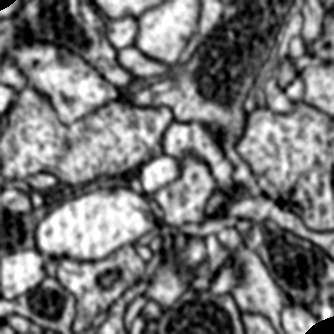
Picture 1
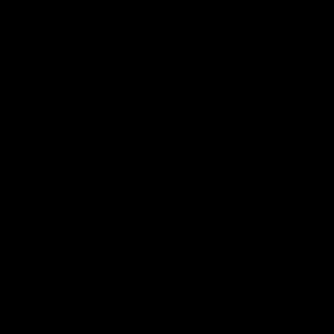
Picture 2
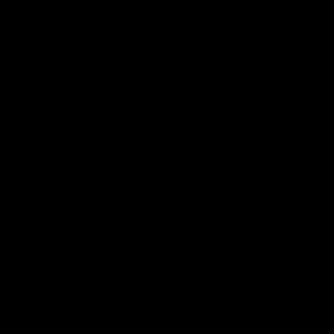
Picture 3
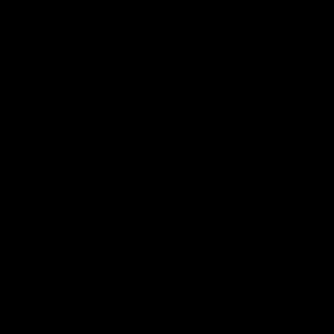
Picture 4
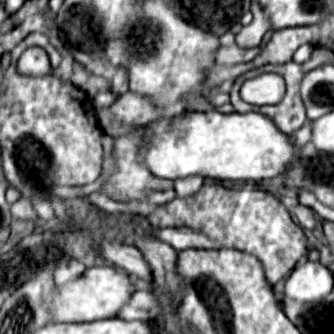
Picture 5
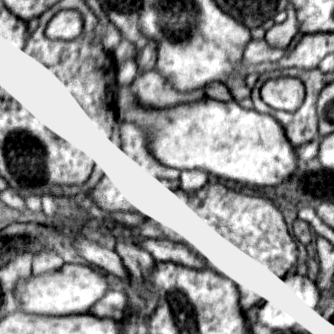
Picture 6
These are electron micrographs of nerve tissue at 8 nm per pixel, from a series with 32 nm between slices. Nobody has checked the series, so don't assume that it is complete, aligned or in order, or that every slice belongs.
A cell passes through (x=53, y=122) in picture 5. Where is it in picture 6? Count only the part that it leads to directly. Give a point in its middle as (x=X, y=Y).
(x=44, y=133)

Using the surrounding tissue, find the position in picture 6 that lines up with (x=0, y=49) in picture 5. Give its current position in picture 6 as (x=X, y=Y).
(x=30, y=11)

